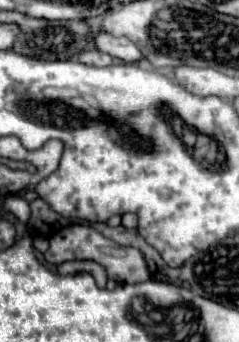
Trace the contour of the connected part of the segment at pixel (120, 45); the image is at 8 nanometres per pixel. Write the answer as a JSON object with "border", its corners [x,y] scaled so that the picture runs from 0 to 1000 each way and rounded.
{"border":[[[418,94],[418,99],[402,99],[393,129],[410,146],[427,146],[494,175],[544,181],[544,187],[611,175],[603,158],[577,146],[577,135],[561,135],[561,123],[544,123],[536,111],[485,111],[485,105],[460,105],[452,94]]]}

